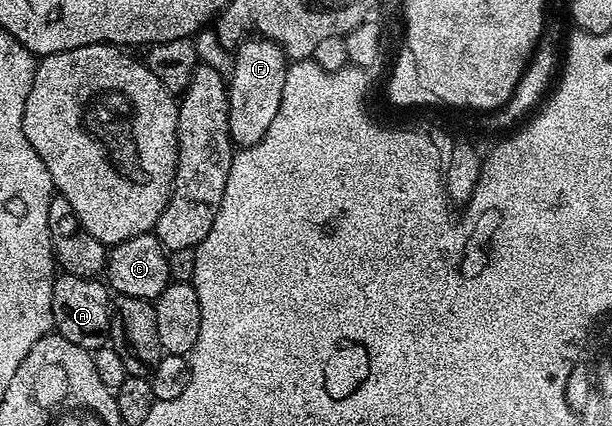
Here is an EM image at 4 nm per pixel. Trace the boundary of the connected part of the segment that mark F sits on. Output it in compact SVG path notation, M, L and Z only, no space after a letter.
M247 36L233 50L234 66L228 72L228 89L232 99L228 103L228 127L235 146L245 147L260 143L280 111L280 95L284 95L284 79L288 58L282 47L266 37Z

